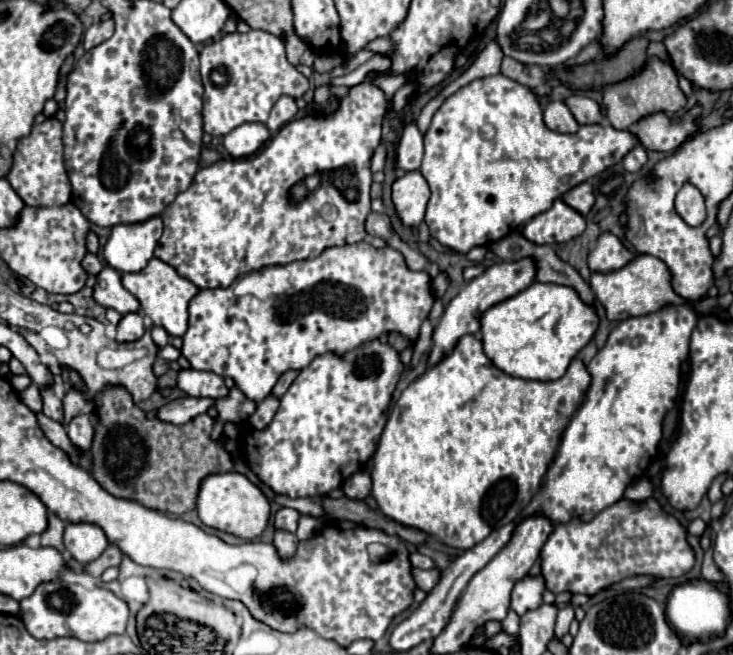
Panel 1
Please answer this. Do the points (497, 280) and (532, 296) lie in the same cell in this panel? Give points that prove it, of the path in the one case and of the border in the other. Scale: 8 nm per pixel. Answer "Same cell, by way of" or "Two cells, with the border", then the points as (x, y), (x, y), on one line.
Two cells, with the border (480, 316), (488, 308), (492, 308), (494, 304), (515, 296), (535, 281)

